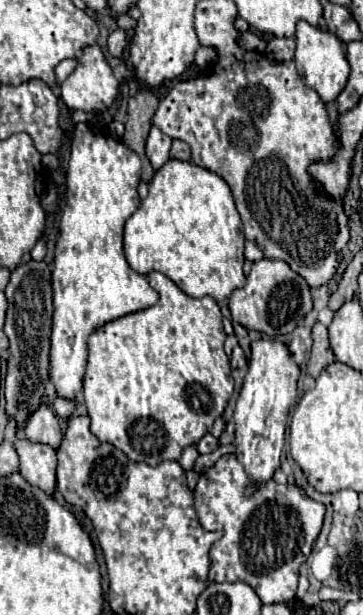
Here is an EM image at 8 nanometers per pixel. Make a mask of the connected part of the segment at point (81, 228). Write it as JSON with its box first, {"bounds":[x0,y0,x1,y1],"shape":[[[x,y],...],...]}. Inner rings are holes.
{"bounds":[51,123,159,397],"shape":[[[79,123],[71,147],[71,159],[67,169],[67,197],[59,225],[59,237],[53,259],[53,325],[51,325],[51,377],[57,395],[75,397],[81,389],[81,379],[87,363],[87,337],[93,329],[113,321],[121,315],[147,309],[157,303],[159,295],[151,289],[145,275],[133,271],[123,255],[123,225],[139,207],[139,157],[123,145],[123,141],[111,135],[93,133],[87,123]]]}

